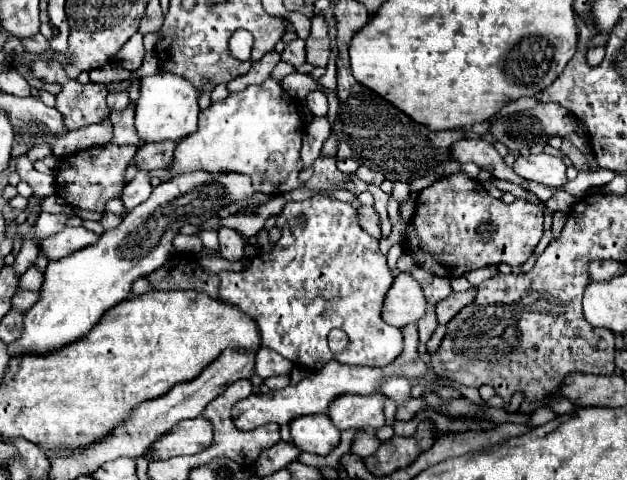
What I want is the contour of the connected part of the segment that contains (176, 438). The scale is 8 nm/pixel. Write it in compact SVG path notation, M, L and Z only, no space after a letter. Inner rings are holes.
M203 416L193 420L181 420L167 434L149 446L145 452L147 460L167 460L173 456L197 454L213 442L213 426Z

